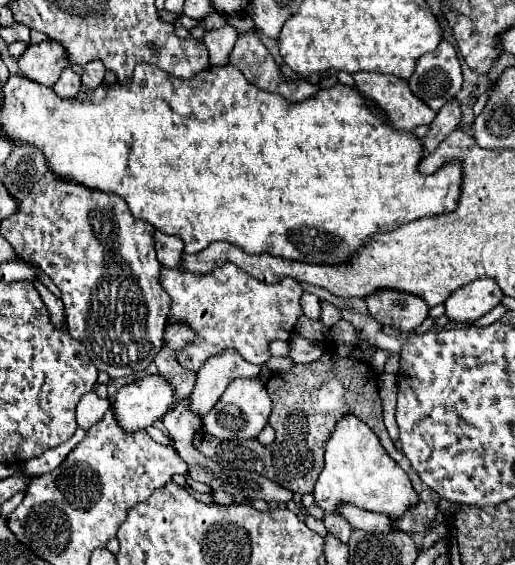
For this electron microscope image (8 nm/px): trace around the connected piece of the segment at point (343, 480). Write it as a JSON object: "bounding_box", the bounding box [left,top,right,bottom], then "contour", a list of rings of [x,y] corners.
{"bounding_box":[314,415,418,517],"contour":[[[354,415],[338,421],[336,431],[326,443],[326,465],[314,485],[314,503],[324,513],[336,513],[336,505],[350,503],[366,511],[378,511],[392,517],[404,515],[406,507],[418,503],[418,493],[412,489],[408,475],[386,453],[376,433]]]}

